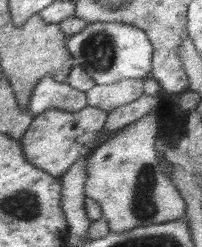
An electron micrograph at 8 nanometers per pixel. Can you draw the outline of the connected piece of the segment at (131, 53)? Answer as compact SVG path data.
M89 22L85 29L68 36L69 55L78 61L97 85L107 85L126 79L149 77L152 68L152 45L145 31L125 23Z

